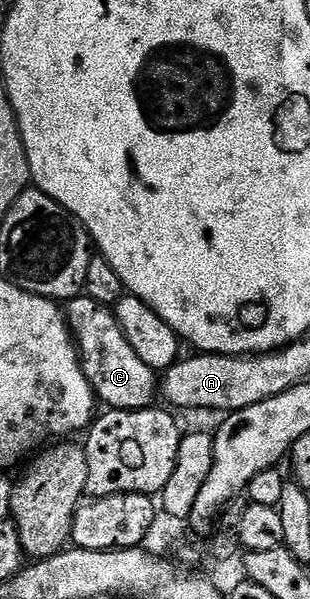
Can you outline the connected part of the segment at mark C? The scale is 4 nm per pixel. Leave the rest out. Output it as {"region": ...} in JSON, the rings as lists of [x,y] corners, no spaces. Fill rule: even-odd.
{"region":[[[80,296],[66,303],[65,313],[75,344],[79,347],[79,363],[93,388],[96,399],[102,405],[104,402],[104,407],[112,410],[152,409],[156,405],[155,397],[158,399],[161,394],[160,375],[153,368],[149,368],[149,364],[144,364],[138,358],[137,352],[133,352],[133,344],[129,344],[129,340],[125,340],[125,332],[121,332],[121,328],[117,324],[114,309],[103,306],[92,298]]]}

